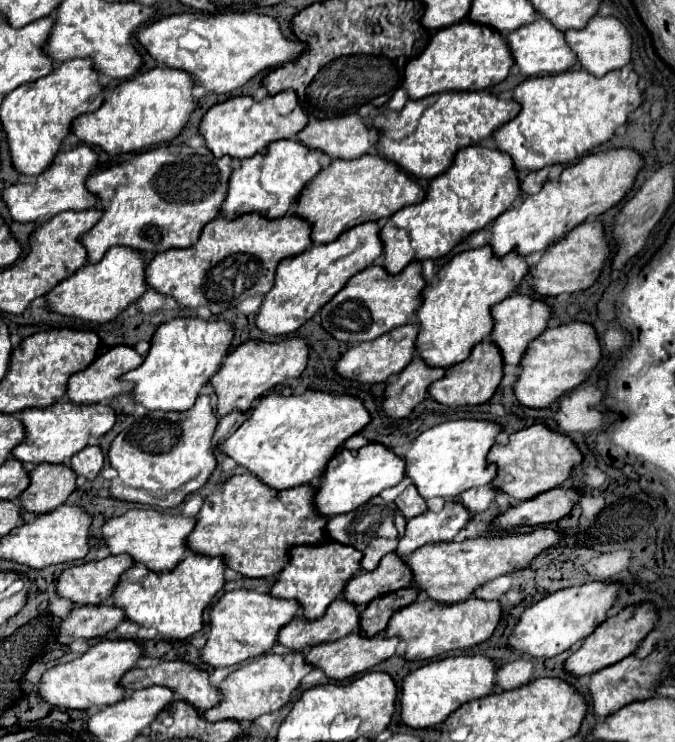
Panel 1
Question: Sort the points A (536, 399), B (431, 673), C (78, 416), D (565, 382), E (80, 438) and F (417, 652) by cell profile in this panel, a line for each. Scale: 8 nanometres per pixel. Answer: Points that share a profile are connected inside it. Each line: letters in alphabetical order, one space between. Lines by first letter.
A D
B
C E
F

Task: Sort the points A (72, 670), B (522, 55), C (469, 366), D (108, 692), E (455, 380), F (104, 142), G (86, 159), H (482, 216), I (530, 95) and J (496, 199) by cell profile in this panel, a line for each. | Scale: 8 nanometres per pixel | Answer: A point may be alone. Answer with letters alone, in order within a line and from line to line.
A D
B
C E
F
G
H J
I

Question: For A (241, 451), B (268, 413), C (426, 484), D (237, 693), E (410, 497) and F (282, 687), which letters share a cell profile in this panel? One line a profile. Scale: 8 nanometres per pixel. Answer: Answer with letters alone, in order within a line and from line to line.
A B
C
D F
E

